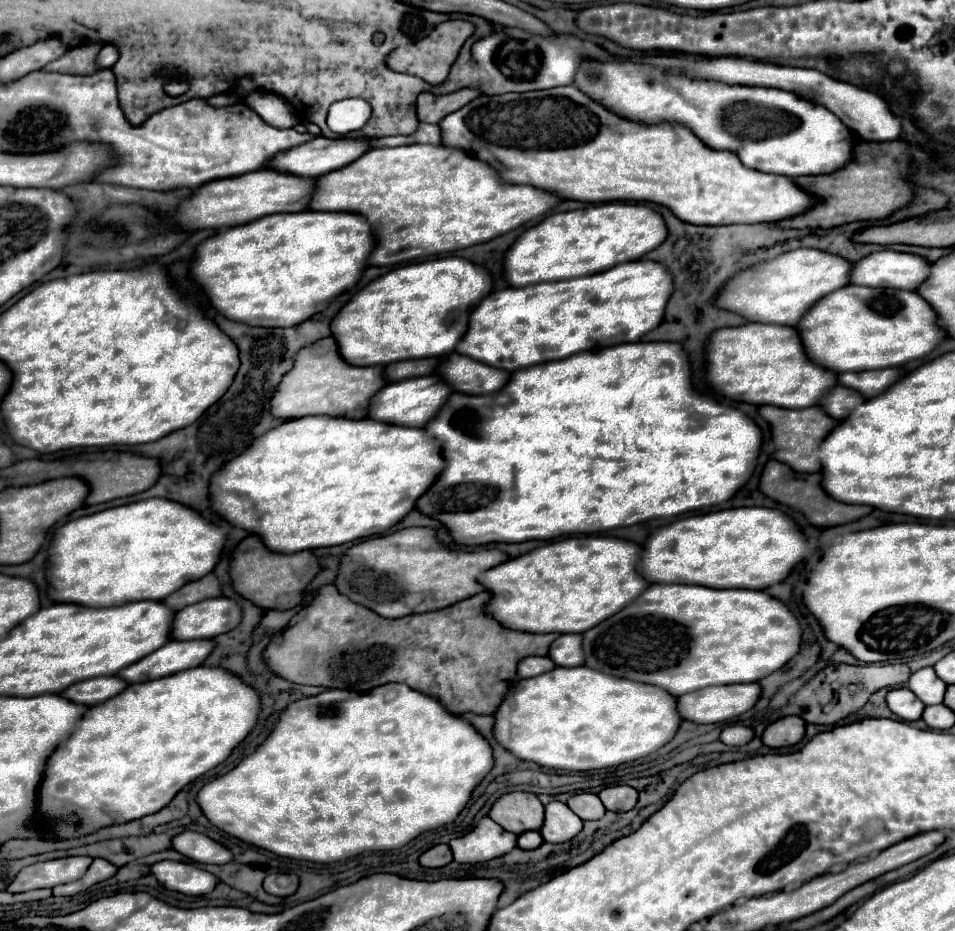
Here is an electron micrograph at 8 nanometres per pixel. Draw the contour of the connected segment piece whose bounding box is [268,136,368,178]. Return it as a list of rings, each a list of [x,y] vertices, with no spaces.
[[[320,136],[312,138],[308,144],[290,148],[288,152],[280,152],[280,156],[276,156],[268,168],[318,178],[324,172],[332,172],[354,162],[364,152],[368,152],[366,140],[328,140]]]

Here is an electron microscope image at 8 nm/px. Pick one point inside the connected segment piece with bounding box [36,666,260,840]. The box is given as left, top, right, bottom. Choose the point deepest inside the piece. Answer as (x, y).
(129, 756)

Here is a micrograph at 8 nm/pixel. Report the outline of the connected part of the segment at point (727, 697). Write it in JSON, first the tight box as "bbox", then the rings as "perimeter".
{"bbox":[676,684,760,724],"perimeter":[[[728,684],[716,688],[702,688],[700,692],[688,692],[684,696],[676,696],[676,710],[682,720],[690,720],[696,724],[714,724],[714,722],[730,720],[750,710],[756,704],[758,696],[760,696],[758,684]]]}

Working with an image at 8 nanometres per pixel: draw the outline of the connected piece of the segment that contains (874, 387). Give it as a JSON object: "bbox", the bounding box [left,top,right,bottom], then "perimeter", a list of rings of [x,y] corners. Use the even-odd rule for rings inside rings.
{"bbox":[838,368,904,398],"perimeter":[[[884,368],[872,372],[844,372],[838,374],[838,384],[852,388],[866,398],[874,398],[882,394],[888,386],[892,386],[900,376],[904,376],[904,370],[900,368]]]}

